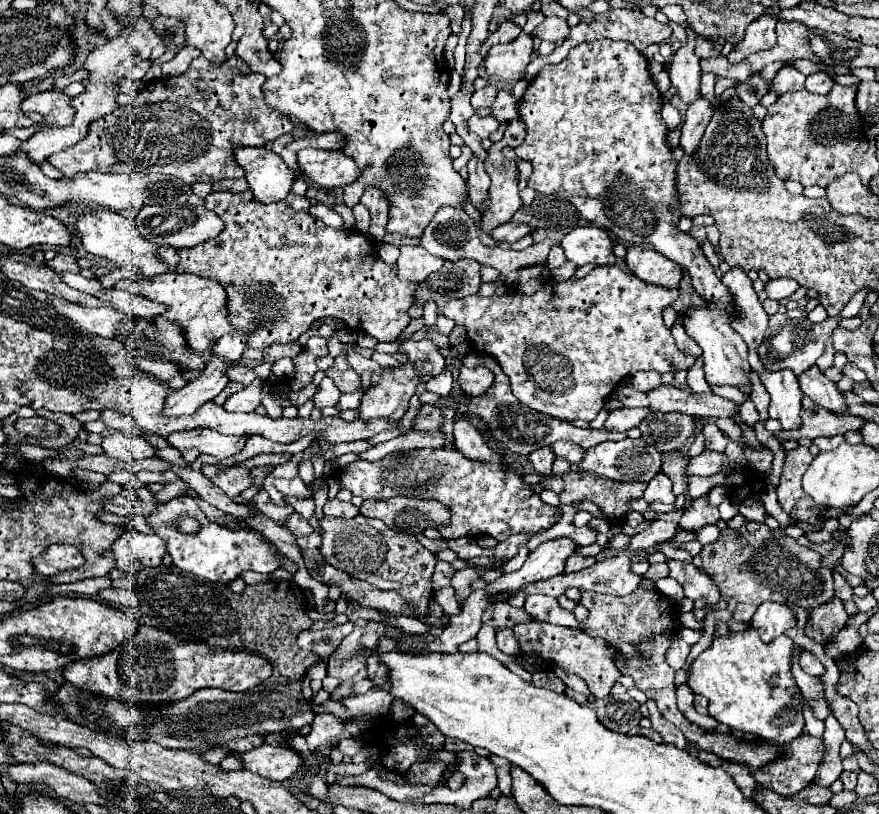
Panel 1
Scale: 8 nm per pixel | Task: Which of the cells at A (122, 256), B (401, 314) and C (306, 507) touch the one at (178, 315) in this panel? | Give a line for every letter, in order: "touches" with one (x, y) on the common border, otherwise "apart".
A: touches (153, 275)
B: touches (217, 283)
C: apart

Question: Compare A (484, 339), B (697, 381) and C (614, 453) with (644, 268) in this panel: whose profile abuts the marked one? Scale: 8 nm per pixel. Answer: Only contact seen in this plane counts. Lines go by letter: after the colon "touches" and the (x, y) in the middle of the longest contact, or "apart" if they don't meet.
A: touches (644, 281)
B: apart
C: apart

